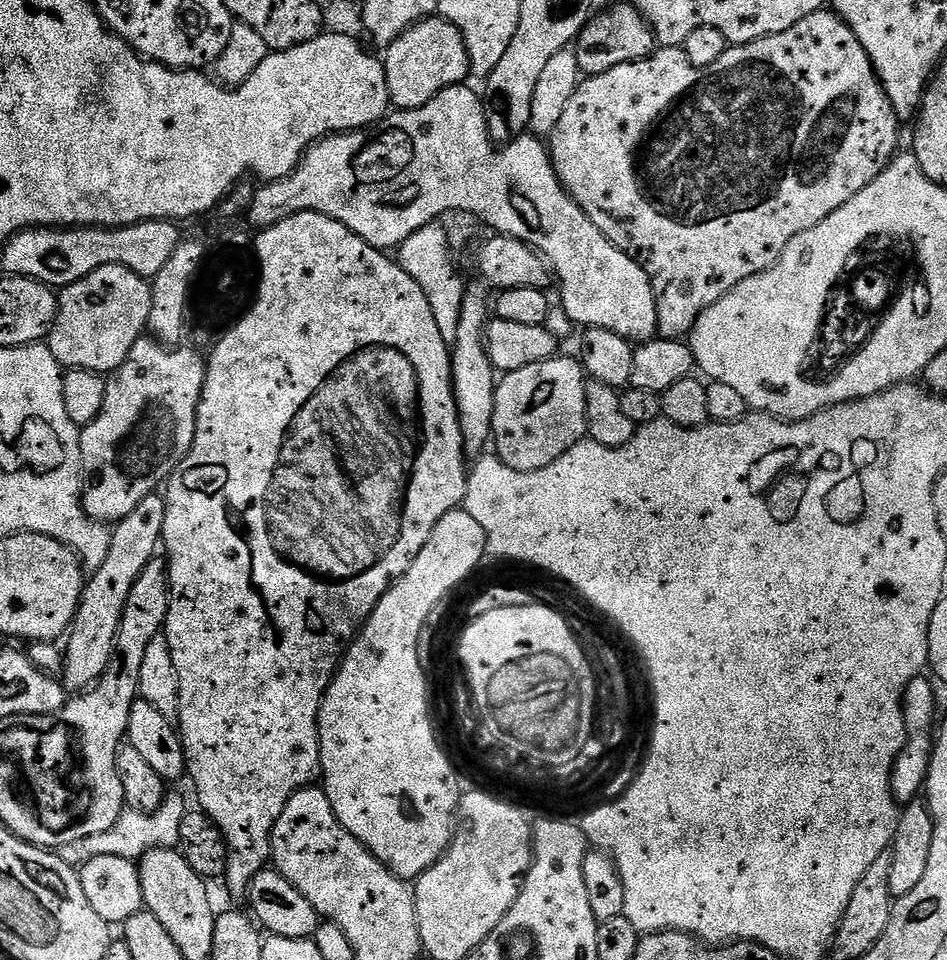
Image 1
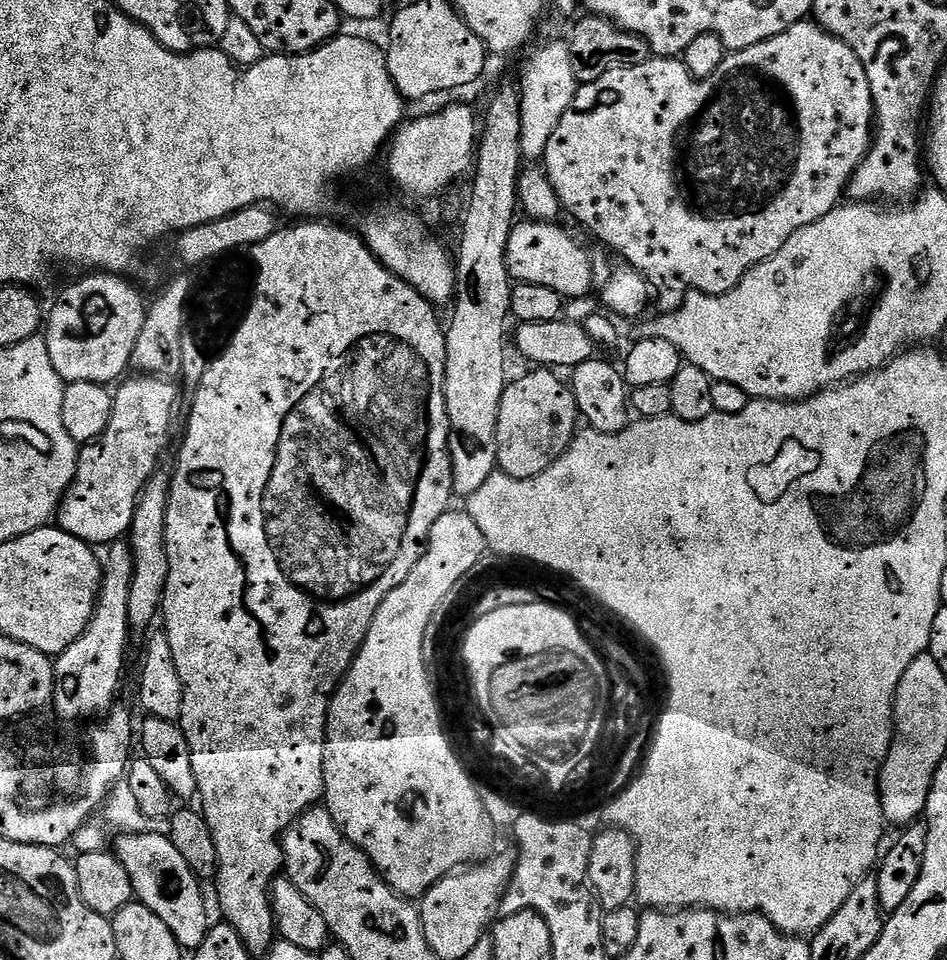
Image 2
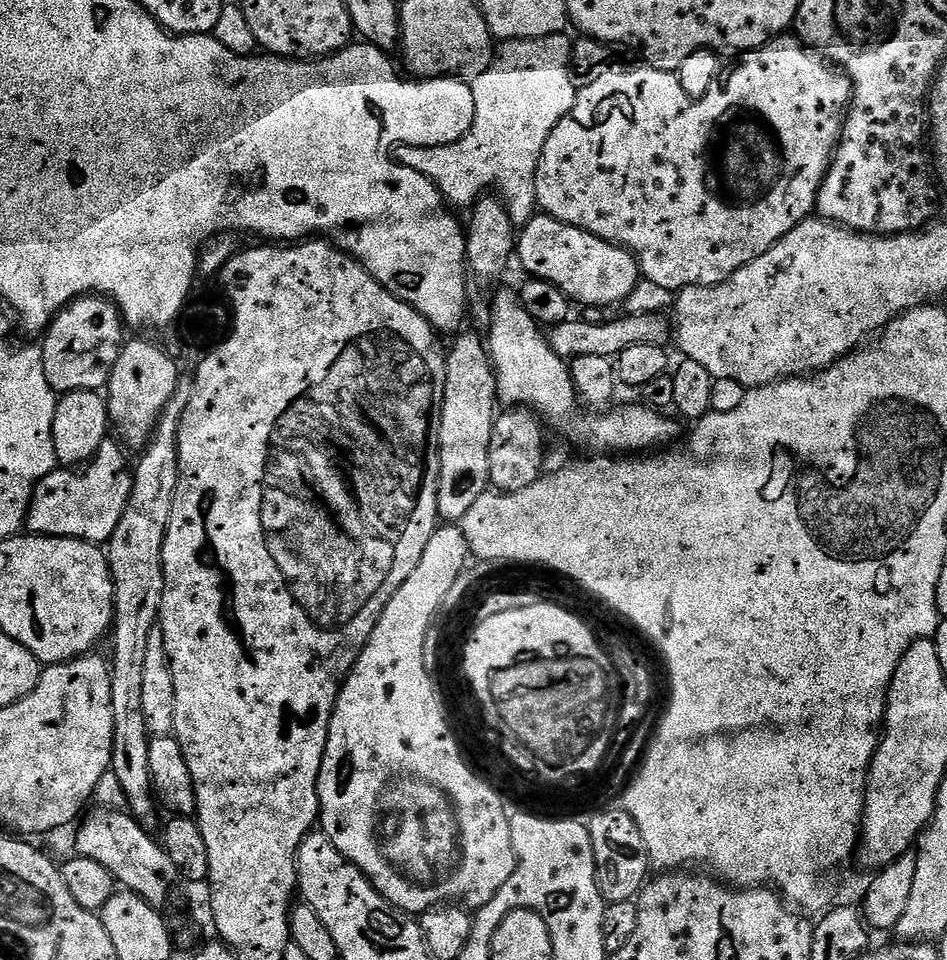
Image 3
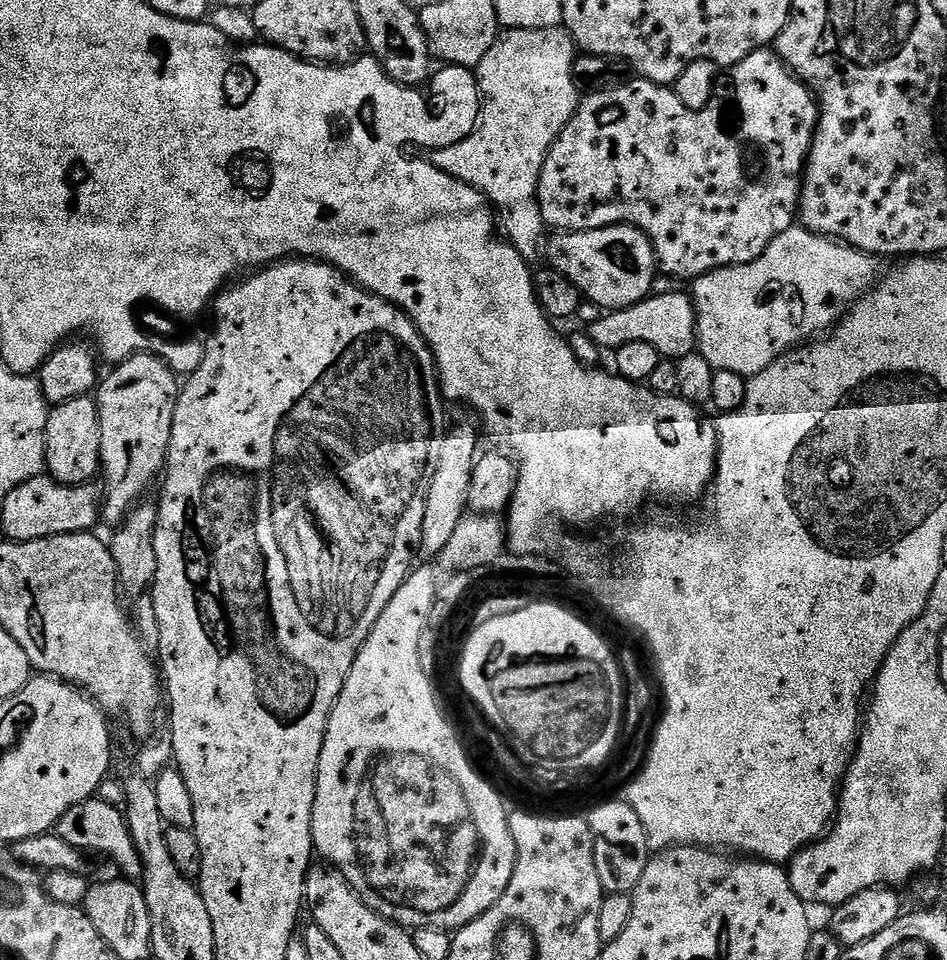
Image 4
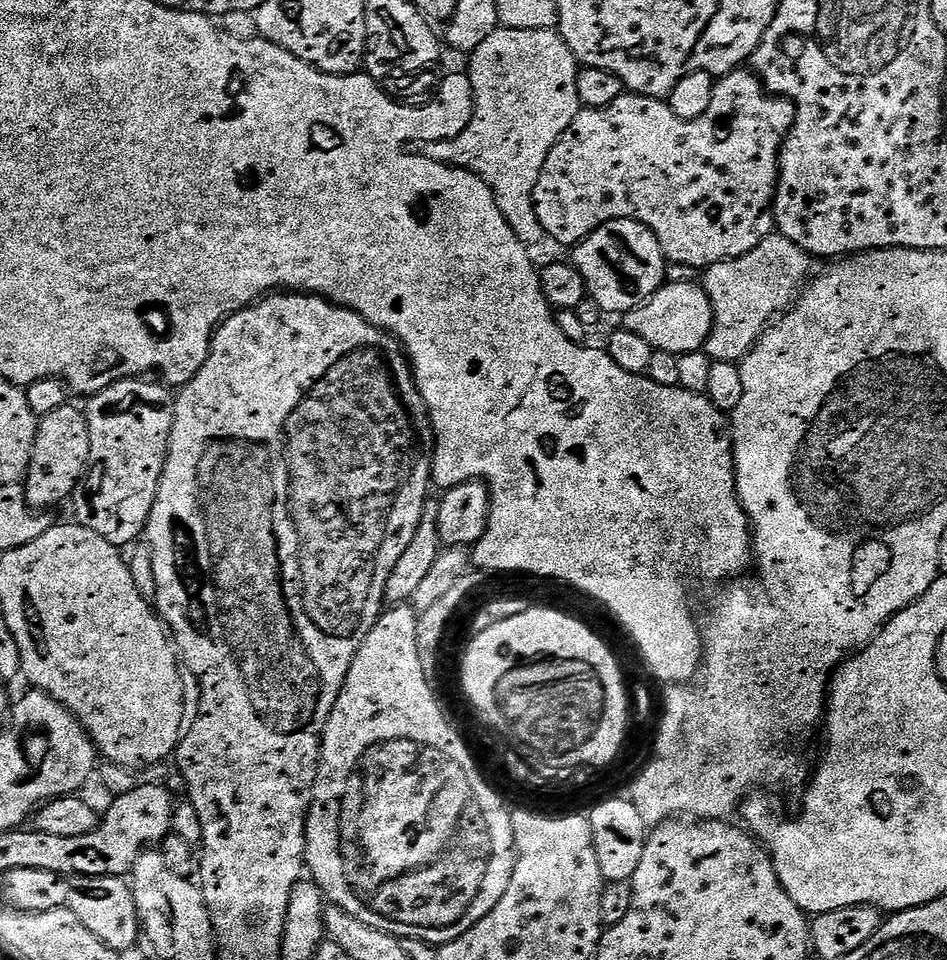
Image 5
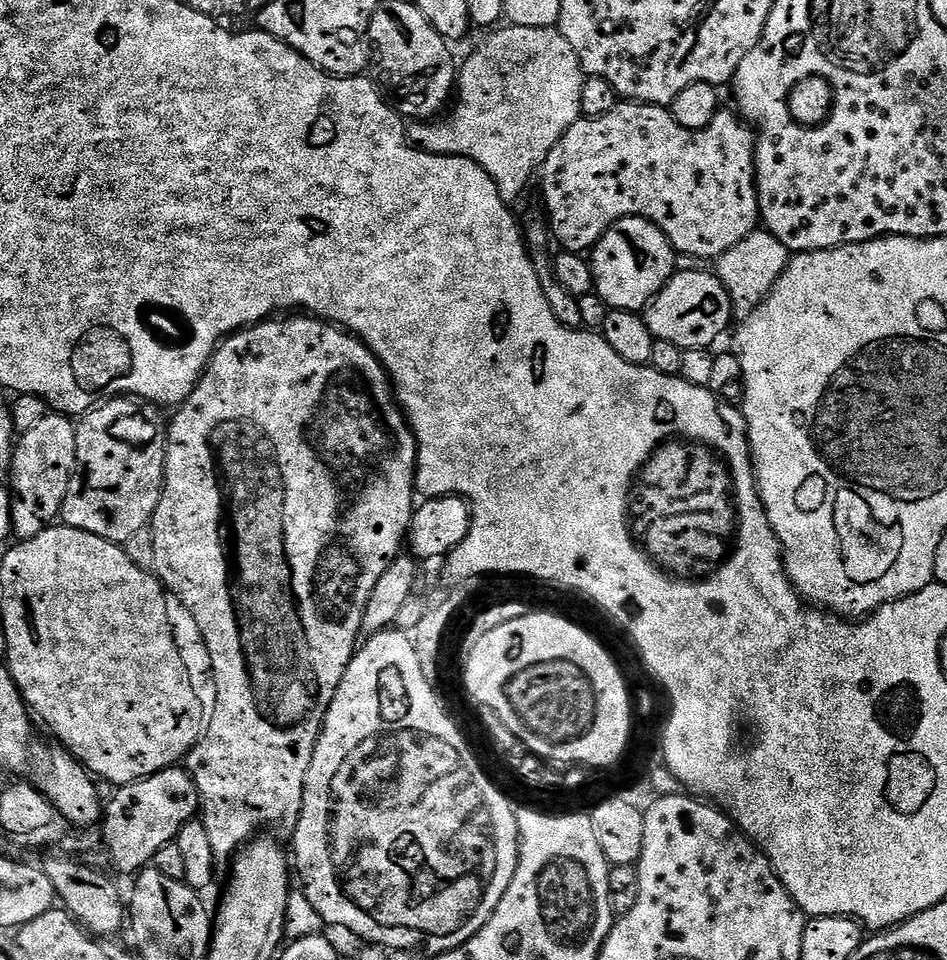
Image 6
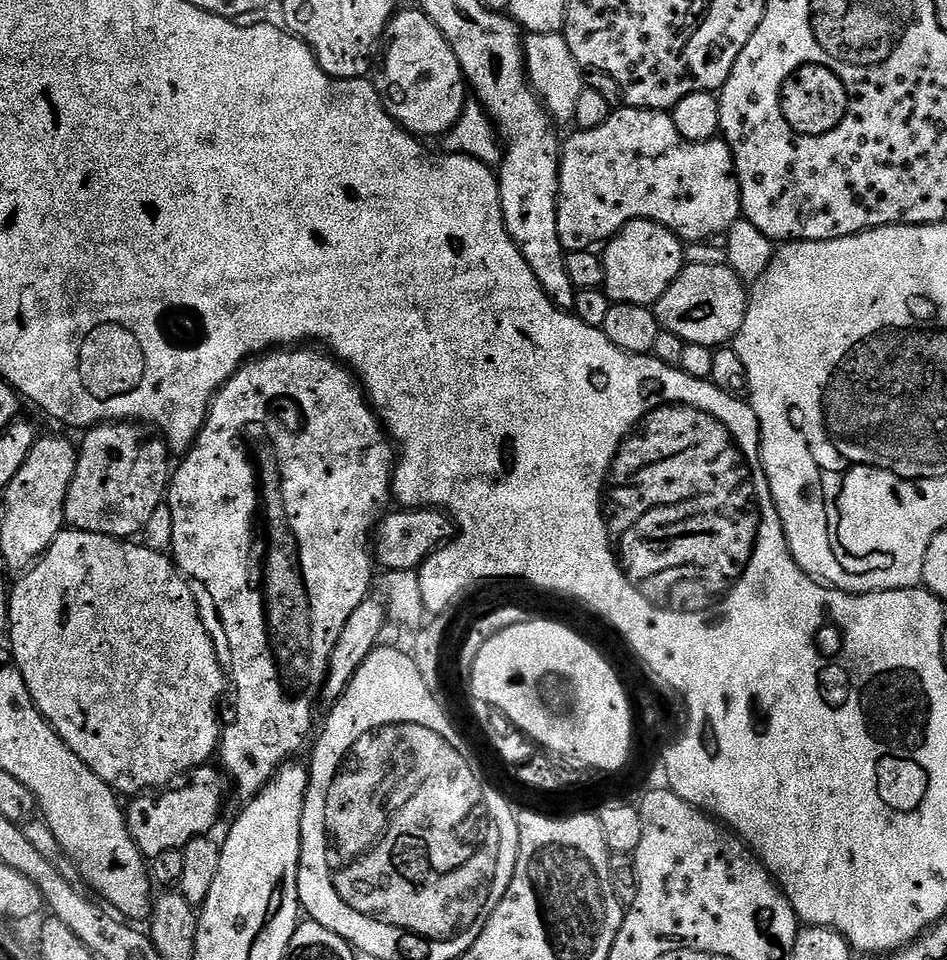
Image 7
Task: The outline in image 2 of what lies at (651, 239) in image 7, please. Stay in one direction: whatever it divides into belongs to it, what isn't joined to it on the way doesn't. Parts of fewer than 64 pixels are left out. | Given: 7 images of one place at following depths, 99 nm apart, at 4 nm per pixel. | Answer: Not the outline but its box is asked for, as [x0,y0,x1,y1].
[506,218,596,298]

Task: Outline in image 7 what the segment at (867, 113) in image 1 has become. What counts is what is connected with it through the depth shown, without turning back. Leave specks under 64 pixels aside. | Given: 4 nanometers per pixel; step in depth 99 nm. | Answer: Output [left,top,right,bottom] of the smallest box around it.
[558,107,741,253]

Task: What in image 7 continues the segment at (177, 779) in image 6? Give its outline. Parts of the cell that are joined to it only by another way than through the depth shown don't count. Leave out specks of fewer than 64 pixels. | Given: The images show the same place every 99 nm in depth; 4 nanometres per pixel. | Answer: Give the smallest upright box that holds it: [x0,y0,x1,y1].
[127,767,230,858]

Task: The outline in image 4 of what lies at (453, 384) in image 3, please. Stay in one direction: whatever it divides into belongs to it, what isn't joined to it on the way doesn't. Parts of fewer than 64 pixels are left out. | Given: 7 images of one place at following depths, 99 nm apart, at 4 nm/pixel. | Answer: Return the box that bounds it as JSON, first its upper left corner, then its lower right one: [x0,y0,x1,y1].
[419,424,478,560]

